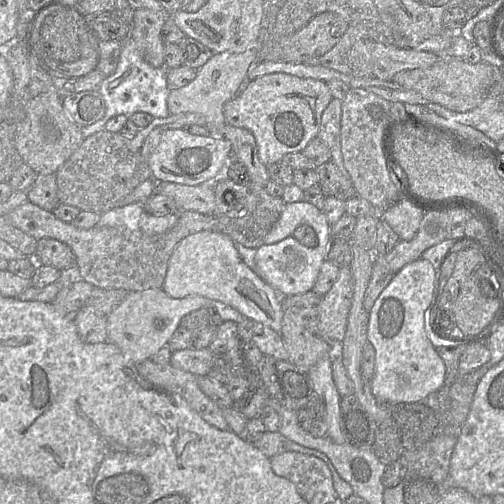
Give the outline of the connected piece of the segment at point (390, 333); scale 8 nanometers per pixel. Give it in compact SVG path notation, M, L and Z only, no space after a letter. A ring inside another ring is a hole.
M419 258L394 274L369 312L367 340L375 350L375 374L370 388L381 404L421 402L443 385L444 361L425 331L425 311L432 302L435 267Z

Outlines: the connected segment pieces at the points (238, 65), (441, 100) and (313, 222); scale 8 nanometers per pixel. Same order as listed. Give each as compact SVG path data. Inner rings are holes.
M259 42L252 43L242 53L222 52L213 56L197 70L196 78L188 85L171 90L167 107L171 114L185 112L199 113L206 119L206 127L213 135L223 136L227 122L223 109L225 104L240 92L240 86L247 79L248 71L258 62Z
M441 57L428 68L401 71L392 81L420 93L431 103L456 112L467 112L478 107L488 97L490 88L494 84L494 70L492 65L484 62L471 64L464 59Z
M309 202L286 203L279 219L266 236L263 245L256 249L255 272L283 297L304 294L313 289L321 264L326 260L330 228L323 211ZM301 224L310 225L316 232L318 244L315 247L302 245L293 235Z

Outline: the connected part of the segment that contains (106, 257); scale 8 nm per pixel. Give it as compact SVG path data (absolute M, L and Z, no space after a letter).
M28 200L10 211L6 217L13 226L36 240L53 238L68 245L75 255L75 265L84 281L97 288L123 289L127 292L162 288L168 262L176 245L183 238L202 230L219 231L219 222L213 214L192 210L180 210L176 224L170 230L156 235L147 235L122 226L80 229Z

